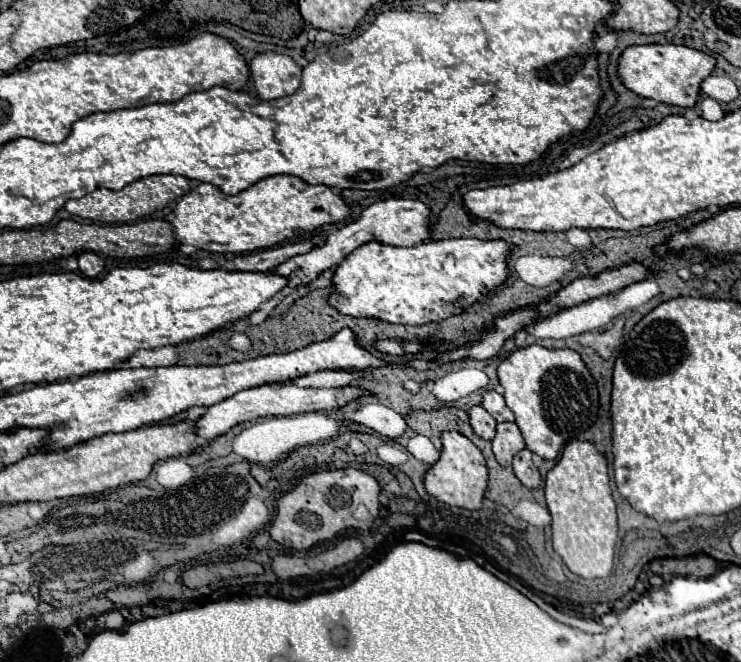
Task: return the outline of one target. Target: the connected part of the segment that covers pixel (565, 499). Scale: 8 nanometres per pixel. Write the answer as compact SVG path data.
M570 441L562 459L546 475L546 505L552 513L552 547L568 569L584 579L608 577L618 539L616 503L610 489L608 461L590 441Z

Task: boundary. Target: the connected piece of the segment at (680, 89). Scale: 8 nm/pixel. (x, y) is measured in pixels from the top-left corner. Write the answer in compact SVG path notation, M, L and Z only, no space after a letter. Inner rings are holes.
M638 45L628 47L620 57L620 79L622 83L640 97L656 99L678 107L694 107L700 95L700 83L712 75L716 59L704 51L690 49L686 45Z

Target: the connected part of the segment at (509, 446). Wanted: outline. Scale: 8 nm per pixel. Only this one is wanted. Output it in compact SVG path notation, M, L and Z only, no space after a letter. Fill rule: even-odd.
M498 423L496 437L492 439L492 451L500 465L512 467L512 457L524 447L526 443L516 423Z

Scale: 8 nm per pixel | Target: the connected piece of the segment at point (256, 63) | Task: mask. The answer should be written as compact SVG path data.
M260 53L250 63L256 95L262 101L280 99L296 93L300 87L302 67L294 63L288 55L278 53Z

